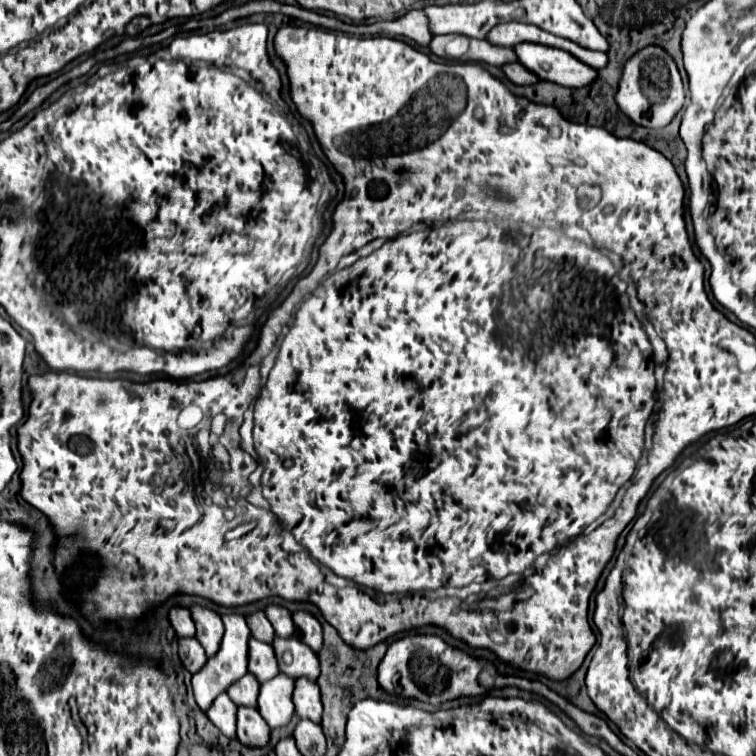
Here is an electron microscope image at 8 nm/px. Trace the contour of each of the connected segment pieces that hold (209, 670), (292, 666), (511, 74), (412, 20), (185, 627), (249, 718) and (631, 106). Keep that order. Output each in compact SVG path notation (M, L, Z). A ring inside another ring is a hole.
M226 614L226 616L222 616L222 620L224 620L224 626L226 626L226 634L224 634L224 640L222 640L222 646L220 646L218 654L208 658L204 668L198 674L192 676L194 698L196 698L198 706L204 712L208 710L208 706L212 706L212 702L216 700L218 694L226 692L228 686L232 686L232 682L240 680L248 672L248 640L250 640L250 630L248 630L246 620L240 614Z
M276 638L272 646L274 646L276 656L278 656L280 672L292 676L294 680L296 678L308 678L308 680L316 680L318 678L318 674L320 674L318 656L304 642L300 642L298 638L290 638L290 640ZM284 652L292 654L292 662L290 664L284 664L284 660L282 660Z
M520 62L506 64L502 70L504 70L504 74L508 76L508 80L510 80L510 82L520 84L520 86L532 86L532 84L536 84L536 82L540 80L536 74L532 74L530 70L526 70Z
M410 10L398 20L392 22L382 22L384 34L386 36L404 36L408 40L414 40L420 46L428 46L430 40L434 38L432 32L428 30L428 16L422 10Z
M172 608L170 610L170 622L172 622L172 626L180 638L194 638L194 634L196 634L194 622L192 622L192 616L186 608Z
M238 708L238 740L250 748L262 748L270 742L270 728L256 708Z
M646 46L638 54L634 54L624 66L616 102L620 110L626 116L630 116L634 124L640 124L646 128L668 126L672 118L678 114L678 110L684 106L684 86L672 56L658 46ZM640 74L642 74L642 94L640 94Z

